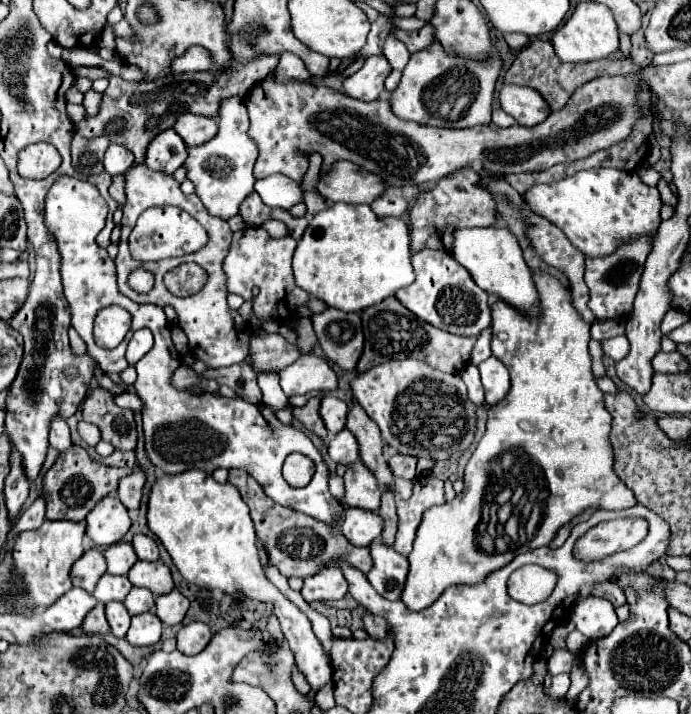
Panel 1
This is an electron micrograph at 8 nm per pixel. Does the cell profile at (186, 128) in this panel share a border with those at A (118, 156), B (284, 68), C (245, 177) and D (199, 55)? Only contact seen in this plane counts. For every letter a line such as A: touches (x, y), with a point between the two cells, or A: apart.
A: apart
B: apart
C: touches (209, 139)
D: apart

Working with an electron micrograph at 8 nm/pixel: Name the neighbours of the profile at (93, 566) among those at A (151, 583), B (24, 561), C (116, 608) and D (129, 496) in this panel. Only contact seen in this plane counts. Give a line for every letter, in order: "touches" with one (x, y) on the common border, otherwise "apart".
A: apart
B: touches (71, 567)
C: apart
D: apart

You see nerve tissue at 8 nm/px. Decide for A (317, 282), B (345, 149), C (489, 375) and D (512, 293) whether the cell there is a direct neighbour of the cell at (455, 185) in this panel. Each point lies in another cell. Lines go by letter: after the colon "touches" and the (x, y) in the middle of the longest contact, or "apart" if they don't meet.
A: touches (409, 235)
B: touches (461, 169)
C: apart
D: touches (468, 227)

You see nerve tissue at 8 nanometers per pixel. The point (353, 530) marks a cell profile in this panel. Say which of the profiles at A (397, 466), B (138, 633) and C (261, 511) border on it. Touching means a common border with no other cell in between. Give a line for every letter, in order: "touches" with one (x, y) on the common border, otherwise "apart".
A: apart
B: apart
C: touches (350, 541)

